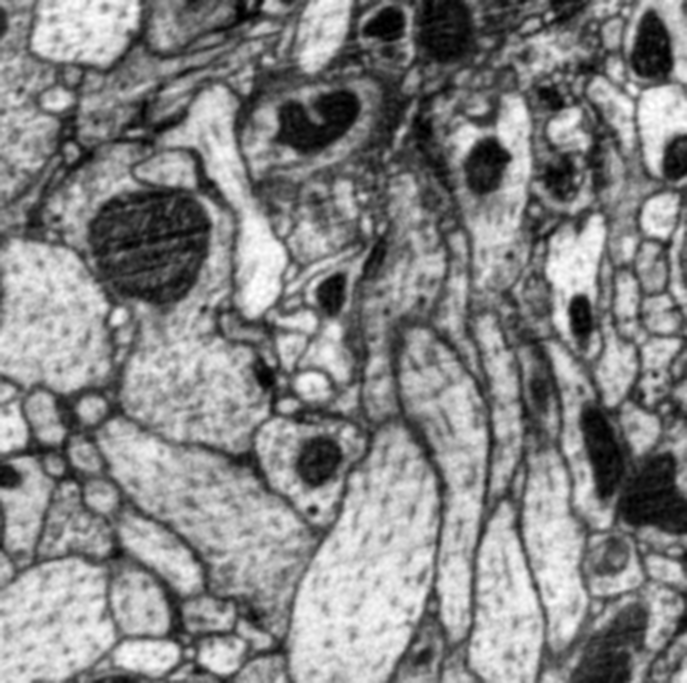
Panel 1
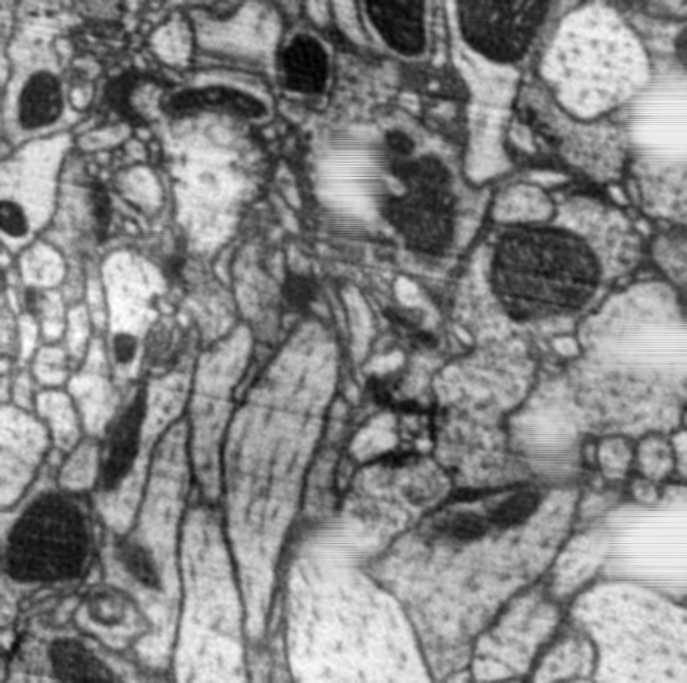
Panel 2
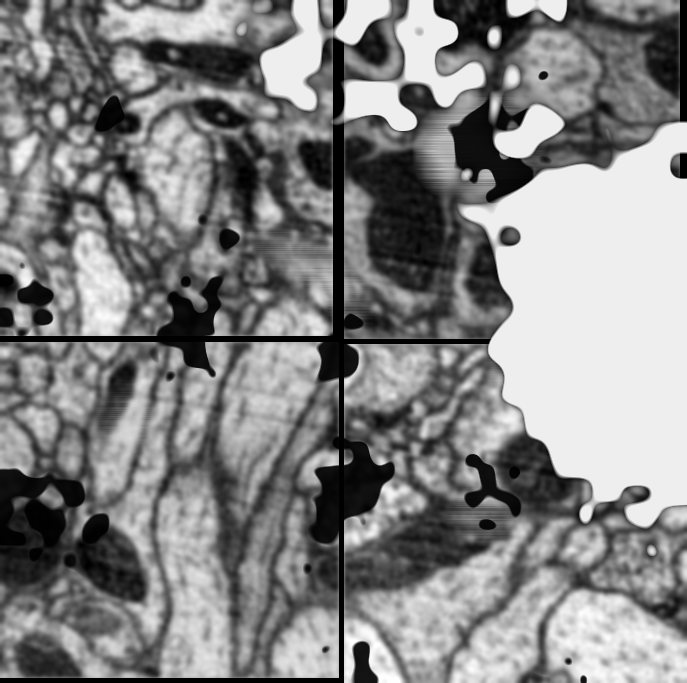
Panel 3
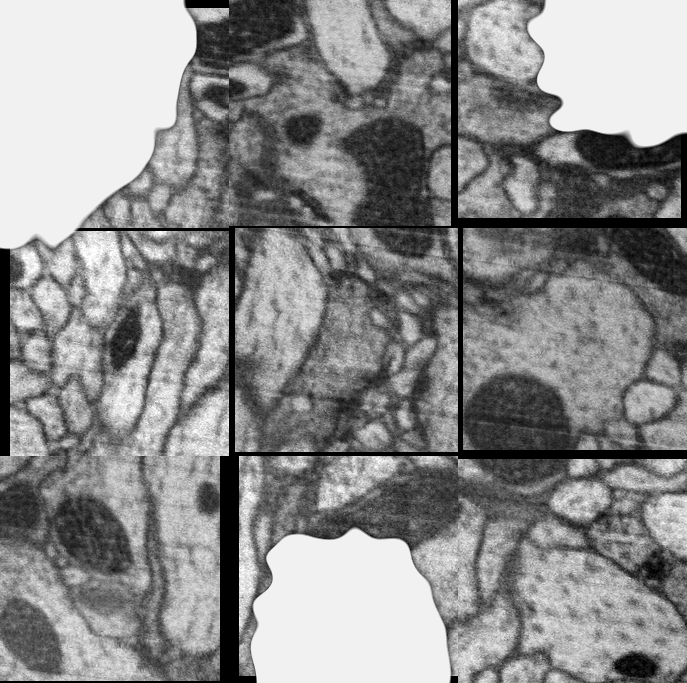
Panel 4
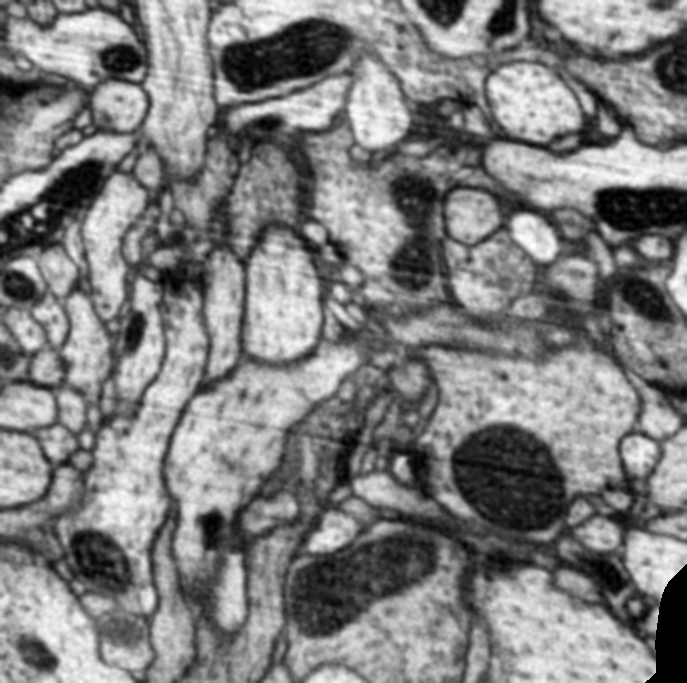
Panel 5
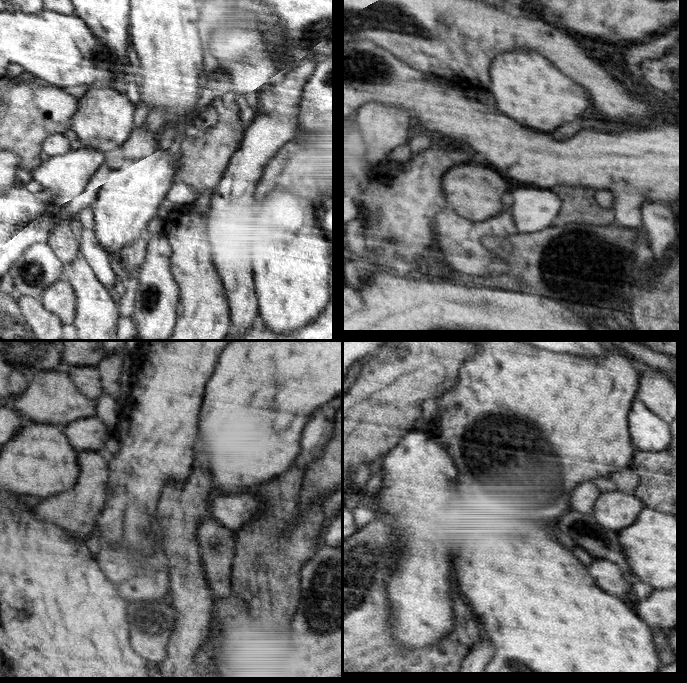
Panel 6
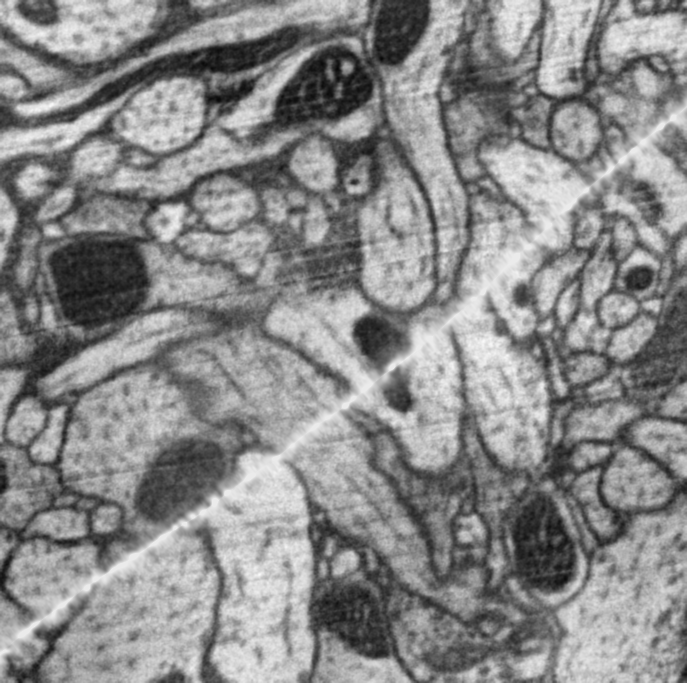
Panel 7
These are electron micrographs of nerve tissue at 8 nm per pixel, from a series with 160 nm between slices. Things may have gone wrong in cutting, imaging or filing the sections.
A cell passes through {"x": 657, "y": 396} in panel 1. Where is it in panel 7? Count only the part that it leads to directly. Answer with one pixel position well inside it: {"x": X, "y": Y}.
{"x": 584, "y": 455}

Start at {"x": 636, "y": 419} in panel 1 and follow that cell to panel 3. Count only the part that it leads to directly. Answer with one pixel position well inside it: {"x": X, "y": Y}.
{"x": 73, "y": 446}

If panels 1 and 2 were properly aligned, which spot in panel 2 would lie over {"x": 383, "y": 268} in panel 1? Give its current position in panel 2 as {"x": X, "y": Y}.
{"x": 317, "y": 311}

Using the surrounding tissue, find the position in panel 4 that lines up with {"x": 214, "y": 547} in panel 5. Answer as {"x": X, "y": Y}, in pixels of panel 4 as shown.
{"x": 205, "y": 512}

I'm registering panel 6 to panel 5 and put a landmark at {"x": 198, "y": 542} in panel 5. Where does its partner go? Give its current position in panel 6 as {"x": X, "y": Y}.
{"x": 217, "y": 527}

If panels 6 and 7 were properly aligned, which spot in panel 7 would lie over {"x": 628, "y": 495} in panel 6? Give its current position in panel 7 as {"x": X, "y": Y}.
{"x": 60, "y": 508}

